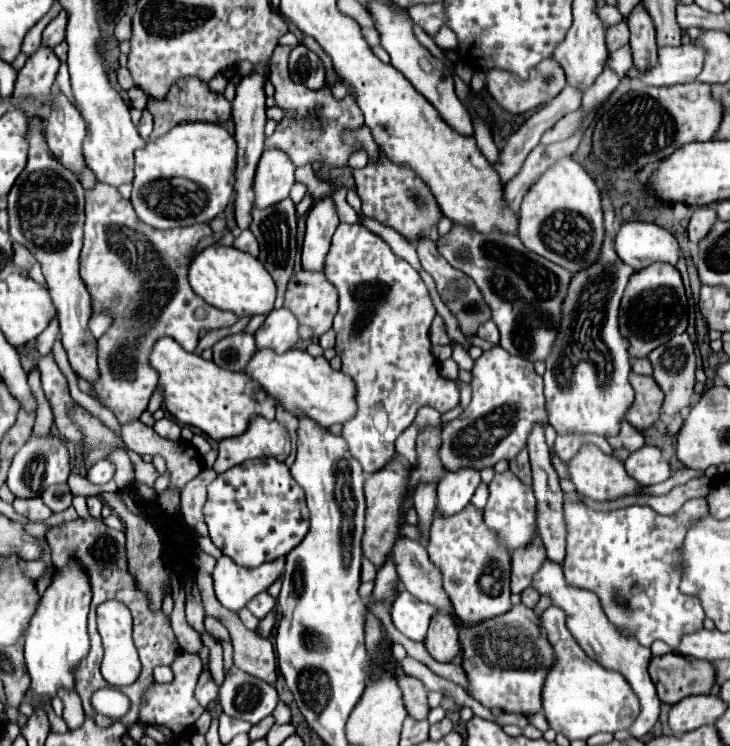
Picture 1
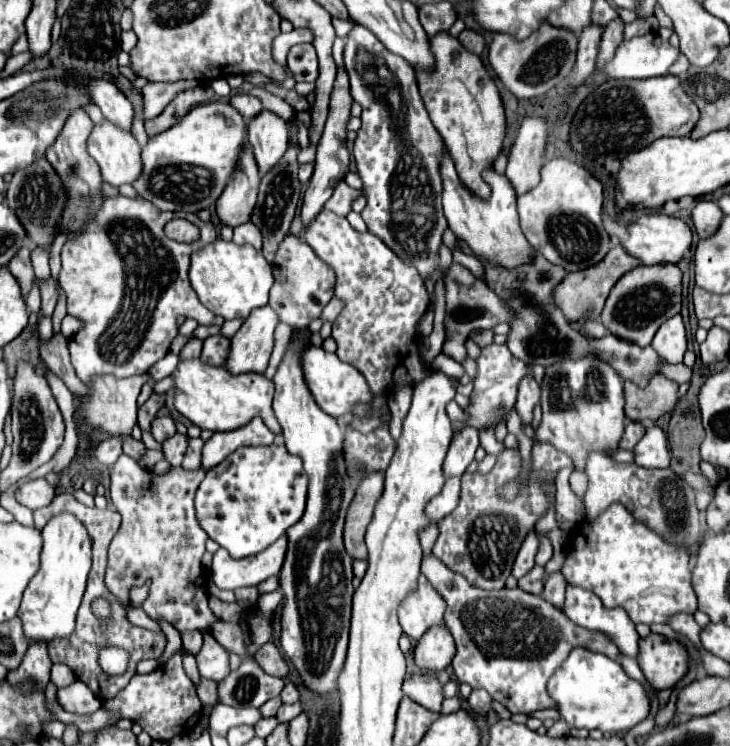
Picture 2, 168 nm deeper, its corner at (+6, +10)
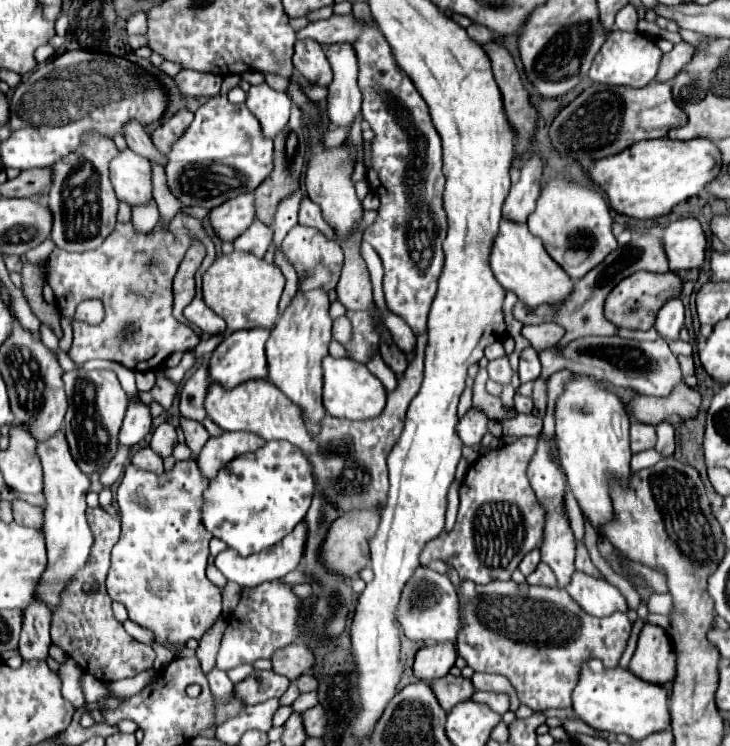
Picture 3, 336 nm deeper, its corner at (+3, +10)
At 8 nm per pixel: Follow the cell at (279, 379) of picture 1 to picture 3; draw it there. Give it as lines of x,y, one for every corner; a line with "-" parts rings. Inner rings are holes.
331,354
323,358
323,406
327,414
347,420
375,418
385,408
385,398
387,392
383,384
367,370
367,366
351,358
333,358

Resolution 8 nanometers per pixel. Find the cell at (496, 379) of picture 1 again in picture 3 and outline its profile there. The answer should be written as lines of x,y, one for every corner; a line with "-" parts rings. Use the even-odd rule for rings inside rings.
501,356
497,360
491,360
487,364
487,372
489,372
489,378
501,386
507,386
511,384
513,380
513,368
509,364
509,358
507,356

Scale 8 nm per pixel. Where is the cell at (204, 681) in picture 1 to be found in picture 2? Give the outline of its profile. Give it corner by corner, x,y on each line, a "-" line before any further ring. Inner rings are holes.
204,634
204,646
196,654
200,676
210,678
214,682
220,682
222,678
226,678
230,672
228,656
230,652
212,634

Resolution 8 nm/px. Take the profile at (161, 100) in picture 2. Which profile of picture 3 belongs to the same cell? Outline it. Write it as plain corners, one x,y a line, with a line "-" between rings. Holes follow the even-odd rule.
181,70
175,78
177,90
183,98
191,96
191,98
211,98
219,94
221,88
221,80
219,76
213,74
203,74
203,72
195,72
195,70

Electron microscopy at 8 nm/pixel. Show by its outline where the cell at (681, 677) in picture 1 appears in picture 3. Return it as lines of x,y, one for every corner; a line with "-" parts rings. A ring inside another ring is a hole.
649,622
643,626
629,670
641,680
647,680
659,686
675,680
677,656
663,628
653,626

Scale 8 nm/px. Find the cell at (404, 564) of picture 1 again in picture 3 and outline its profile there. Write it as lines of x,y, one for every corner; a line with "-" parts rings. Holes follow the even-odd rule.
465,580
455,588
461,606
465,598
473,598
473,602
465,602
465,622
457,636
459,656
475,672
503,674
517,690
521,704
529,706
533,712
569,708
581,664
589,658
599,658
605,668
615,668
631,636
627,614
617,612
609,618
593,618
561,588
515,584
513,580
489,582
485,586

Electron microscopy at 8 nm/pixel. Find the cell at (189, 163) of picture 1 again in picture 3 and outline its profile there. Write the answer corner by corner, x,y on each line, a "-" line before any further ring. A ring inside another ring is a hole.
227,96
209,98
195,112
195,120
167,154
167,186
183,206
217,208
243,192
255,190
273,168
273,142
263,138
257,118
245,104
231,104

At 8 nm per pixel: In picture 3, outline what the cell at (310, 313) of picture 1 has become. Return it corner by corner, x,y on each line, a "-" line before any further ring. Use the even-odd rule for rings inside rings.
297,224
295,228
291,228
281,244
281,250
285,254
285,258
289,260
289,264
297,270
299,280
301,280
301,290
315,290
315,288
323,288
325,292
331,292
341,276
341,266
343,266
343,252
339,242
331,242
327,240
319,230
315,228
307,228

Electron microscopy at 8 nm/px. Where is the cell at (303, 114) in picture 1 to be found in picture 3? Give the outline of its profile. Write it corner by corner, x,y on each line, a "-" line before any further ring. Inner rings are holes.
331,16
329,20
315,20
309,22
305,28
301,28
297,32
297,40
315,40
319,42
323,48
329,48
331,44
339,44
339,42
355,42
359,34
359,26
355,24
353,16

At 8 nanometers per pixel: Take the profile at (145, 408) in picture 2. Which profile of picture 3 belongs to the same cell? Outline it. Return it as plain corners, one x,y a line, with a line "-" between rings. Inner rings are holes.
163,366
163,368
157,370
157,382
155,382
155,386
153,386
149,392
141,394
141,400
143,400
145,404
159,402
165,410
169,410
171,404
173,404
173,398
175,398
175,394
177,394
177,386
179,386
179,384
173,382
171,378
167,378
167,376
165,376
165,370
167,370
167,366

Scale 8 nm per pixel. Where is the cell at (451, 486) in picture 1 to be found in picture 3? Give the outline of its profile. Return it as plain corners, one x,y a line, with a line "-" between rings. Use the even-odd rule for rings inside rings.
473,408
457,424
457,436
463,442
463,446
469,446
469,448
479,444
485,432
487,432
487,416

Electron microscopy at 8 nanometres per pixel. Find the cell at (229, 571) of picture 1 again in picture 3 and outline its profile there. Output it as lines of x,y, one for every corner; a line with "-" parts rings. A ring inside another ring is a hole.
301,522
299,526
295,526
295,530
291,534
287,534
287,538
283,538
283,542
277,542
275,546
263,550
263,552
257,552
257,554
251,554
247,558
241,558
235,550
227,548
223,550
221,554
217,554
215,558
215,566
221,570
221,574
231,580
231,582
237,582
239,586
243,588
253,588
253,586
259,586
263,582
271,582
271,580
279,580
283,578
285,574
289,574
291,570
297,568
301,556
303,556
303,546
305,546
305,534
307,534
307,528
305,524

